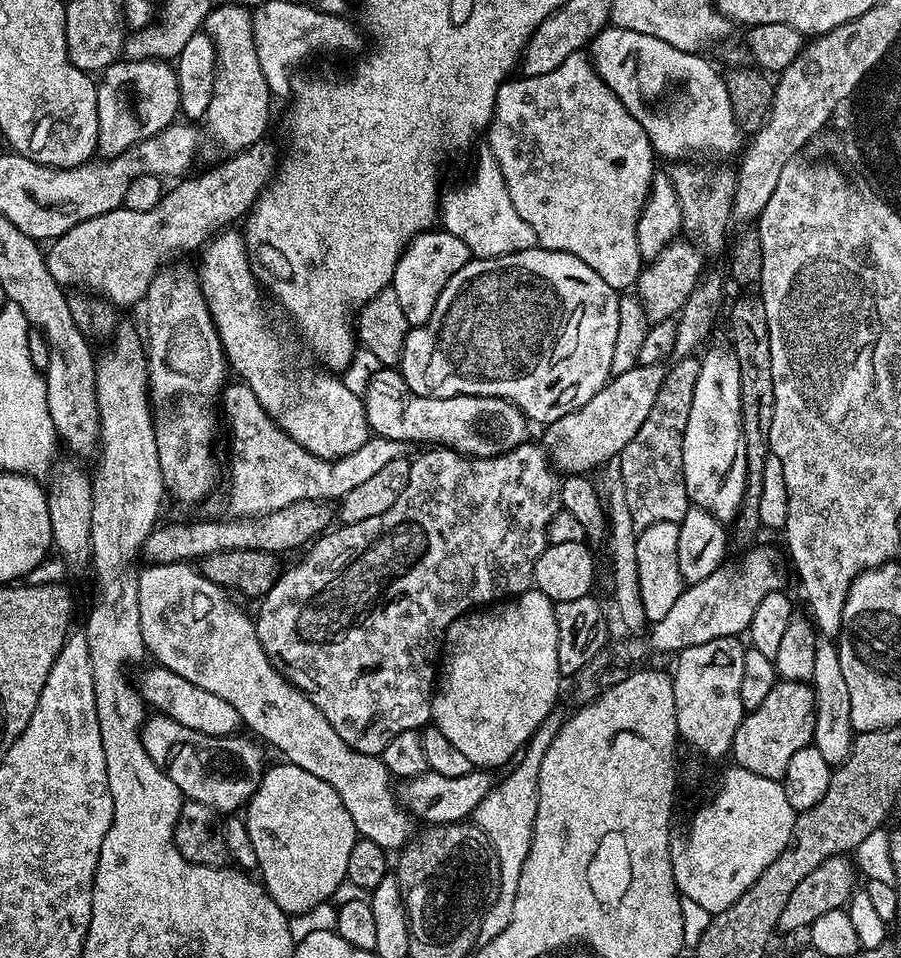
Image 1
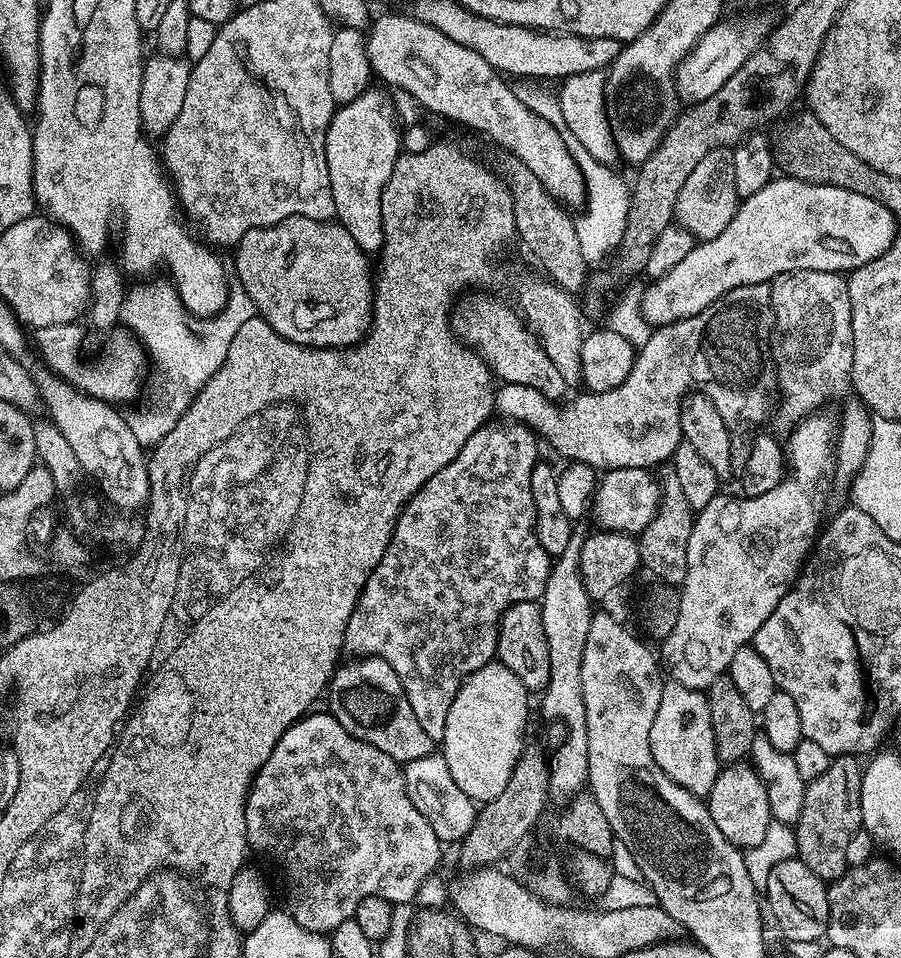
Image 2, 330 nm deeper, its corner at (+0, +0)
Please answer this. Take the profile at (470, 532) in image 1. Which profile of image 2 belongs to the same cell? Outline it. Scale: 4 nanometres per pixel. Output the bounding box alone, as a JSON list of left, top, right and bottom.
[342,422,552,742]

